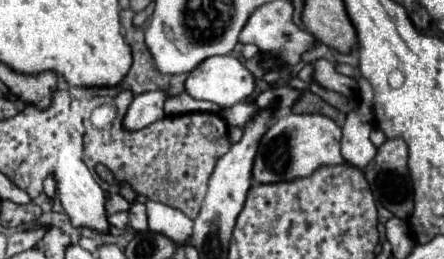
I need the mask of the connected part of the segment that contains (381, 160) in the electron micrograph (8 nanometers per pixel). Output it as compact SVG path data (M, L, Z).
M392 138L392 140L386 140L378 148L376 158L364 168L364 176L370 182L374 198L386 210L390 210L396 218L404 218L404 220L408 220L412 216L412 210L414 210L414 192L412 192L412 180L410 180L410 172L408 172L406 160L408 160L406 142L402 138Z

